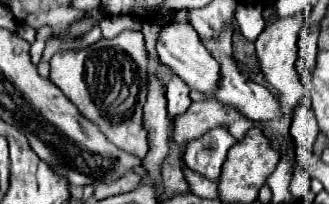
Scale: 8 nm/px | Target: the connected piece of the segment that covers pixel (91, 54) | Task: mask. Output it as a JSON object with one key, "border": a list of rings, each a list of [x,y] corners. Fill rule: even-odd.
{"border":[[[122,31],[114,39],[100,39],[98,43],[80,51],[60,51],[50,61],[48,79],[78,107],[78,111],[98,125],[108,141],[116,147],[144,159],[148,153],[146,131],[142,129],[142,107],[146,103],[148,91],[148,55],[144,49],[144,37],[140,31]]]}

